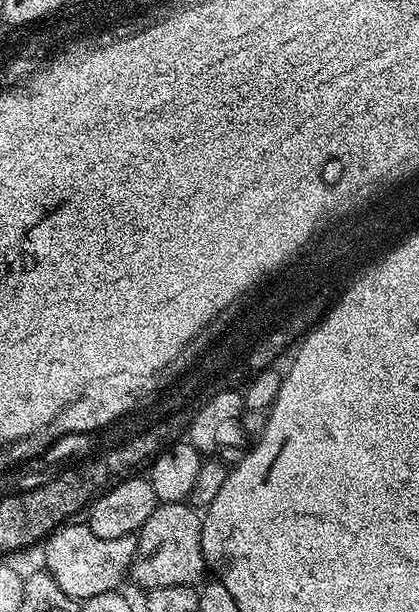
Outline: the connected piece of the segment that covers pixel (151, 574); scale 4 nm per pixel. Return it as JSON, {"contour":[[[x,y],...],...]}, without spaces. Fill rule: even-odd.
{"contour":[[[187,503],[157,506],[154,514],[146,518],[138,533],[136,558],[130,569],[131,579],[136,579],[144,590],[158,586],[195,585],[196,579],[206,572],[202,554],[201,523],[201,513]]]}

